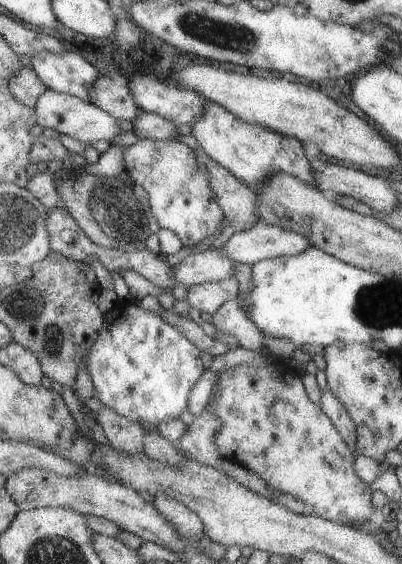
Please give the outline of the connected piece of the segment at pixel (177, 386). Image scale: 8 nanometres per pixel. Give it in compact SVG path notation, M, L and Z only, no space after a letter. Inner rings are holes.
M118 300L112 304L111 309L103 314L103 321L105 324L101 328L99 335L96 337L96 340L90 346L90 352L88 352L88 374L90 375L94 396L108 408L111 408L113 411L116 411L121 417L126 417L130 420L135 420L138 424L141 424L140 420L146 420L148 424L156 424L160 422L167 422L171 418L176 419L182 411L186 411L186 398L188 398L188 391L194 386L194 383L200 374L204 370L202 365L202 360L200 359L199 350L185 337L182 336L182 333L178 332L177 328L166 324L158 315L154 313L142 310L136 302L131 300Z

